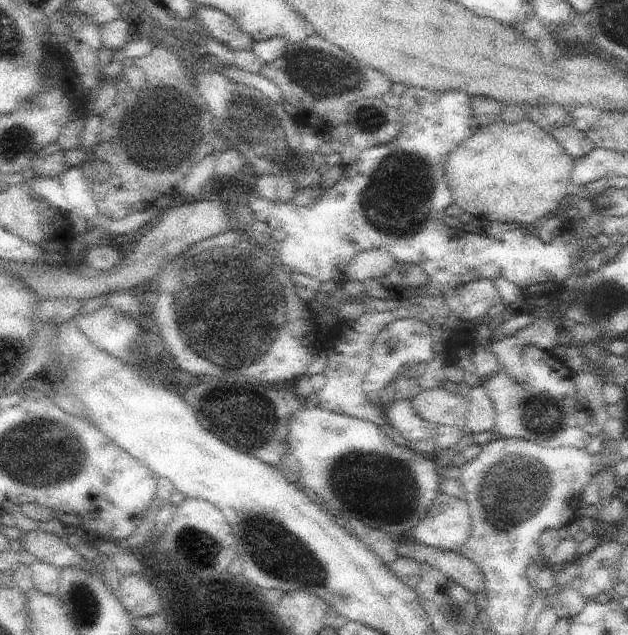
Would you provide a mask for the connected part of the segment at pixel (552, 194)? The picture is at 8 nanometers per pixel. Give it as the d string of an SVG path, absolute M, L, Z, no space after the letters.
M499 117L493 123L481 126L477 130L477 133L473 134L473 137L470 137L466 142L460 143L453 150L453 153L450 153L444 169L444 174L448 181L454 203L457 203L459 207L463 208L463 211L472 213L475 217L484 217L492 222L535 226L538 221L542 221L550 214L553 214L554 211L564 203L564 200L569 196L570 192L574 190L572 173L574 172L575 164L574 159L559 145L559 143L557 143L557 140L551 135L549 129L539 127L537 124L534 124L533 121L527 119L527 117L521 122L516 122L514 124L503 122L501 117Z

